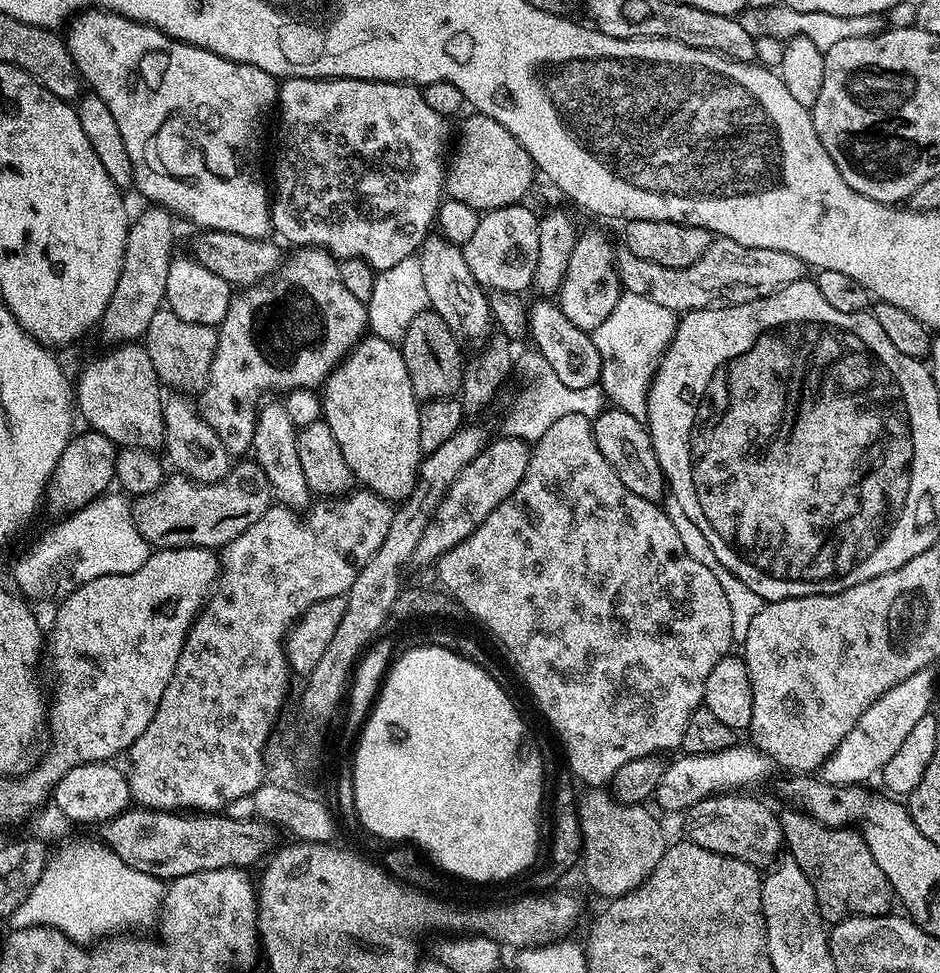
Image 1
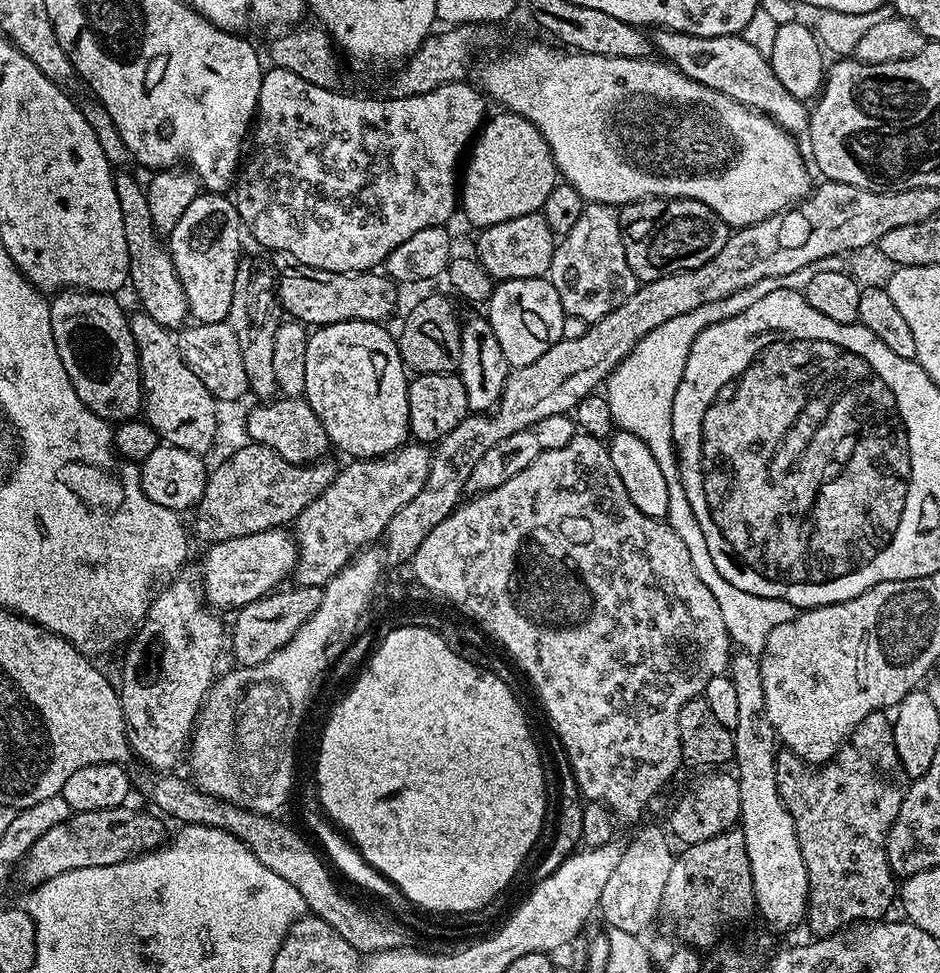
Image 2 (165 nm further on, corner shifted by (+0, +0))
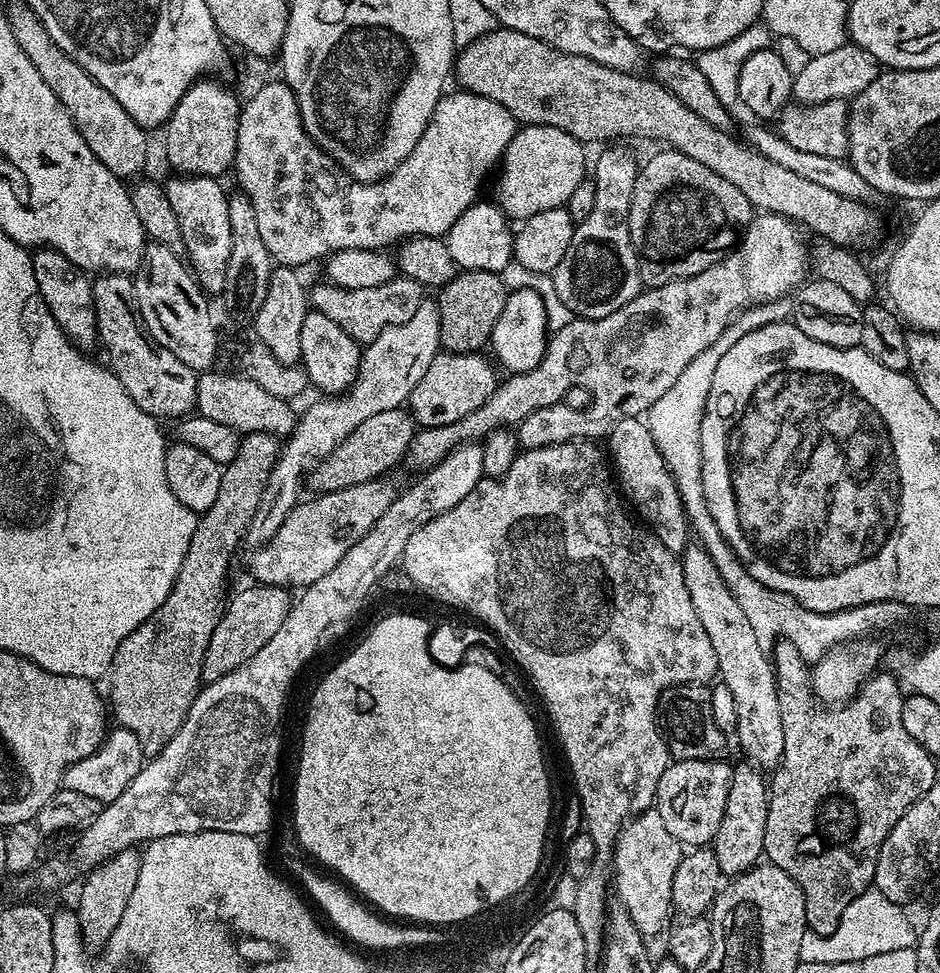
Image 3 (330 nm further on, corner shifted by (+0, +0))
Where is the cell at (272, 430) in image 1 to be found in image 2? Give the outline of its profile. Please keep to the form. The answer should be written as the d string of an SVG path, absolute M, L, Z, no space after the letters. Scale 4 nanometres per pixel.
M241 255L238 270L234 274L234 298L230 298L230 314L226 323L238 338L238 350L242 350L242 366L246 366L246 376L251 395L256 398L272 398L277 395L274 378L274 334L282 319L282 304L278 299L278 273L271 263L260 256Z

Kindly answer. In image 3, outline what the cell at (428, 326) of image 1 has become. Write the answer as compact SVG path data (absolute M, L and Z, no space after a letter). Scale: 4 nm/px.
M457 271L456 276L438 292L438 303L440 306L440 346L446 352L475 352L489 343L492 339L492 331L496 324L501 323L508 302L509 288L494 272Z

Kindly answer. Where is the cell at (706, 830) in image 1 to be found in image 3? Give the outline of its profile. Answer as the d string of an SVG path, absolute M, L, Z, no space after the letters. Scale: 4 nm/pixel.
M727 759L719 760L678 760L669 763L668 769L662 774L662 778L658 782L658 790L656 791L656 802L654 810L658 814L662 814L662 822L666 822L666 830L670 830L670 834L674 834L674 838L682 846L708 846L711 845L713 838L718 834L718 826L722 826L722 814L726 814L726 798L730 794L730 786L732 785L733 765L727 764Z

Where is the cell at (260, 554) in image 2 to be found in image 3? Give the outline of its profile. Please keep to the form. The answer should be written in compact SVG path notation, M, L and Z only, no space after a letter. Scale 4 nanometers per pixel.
M381 478L362 482L358 486L346 486L346 490L334 490L313 495L313 500L297 504L286 522L278 526L274 538L259 545L252 556L252 576L257 585L272 584L275 588L303 590L309 588L318 578L330 574L346 550L366 534L390 510L396 501L398 488Z

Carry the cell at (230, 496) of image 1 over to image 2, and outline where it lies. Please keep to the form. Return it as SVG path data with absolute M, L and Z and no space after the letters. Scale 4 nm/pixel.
M249 442L233 457L226 459L226 462L209 471L206 490L194 509L197 538L215 542L242 538L246 534L258 534L262 530L291 525L300 517L302 510L306 510L306 506L310 506L310 502L314 502L314 498L318 498L326 490L326 486L330 486L330 482L334 482L338 468L330 461L331 459L325 458L314 464L286 462L286 458L282 458L282 454L275 452L270 445Z

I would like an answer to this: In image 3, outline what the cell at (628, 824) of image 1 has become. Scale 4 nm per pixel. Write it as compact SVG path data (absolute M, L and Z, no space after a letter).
M655 810L633 816L620 832L614 857L614 892L620 895L619 907L630 914L630 922L645 938L652 938L660 931L661 935L669 923L668 914L673 911L671 887L681 857L682 845L666 830L662 814Z

